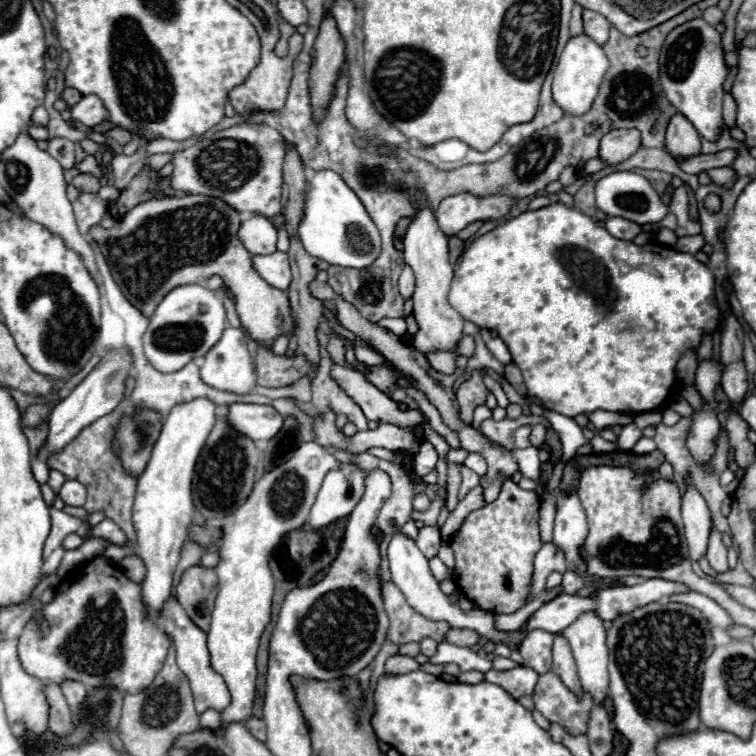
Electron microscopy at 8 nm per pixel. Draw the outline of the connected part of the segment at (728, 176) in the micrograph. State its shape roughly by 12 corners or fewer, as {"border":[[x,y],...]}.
{"border":[[712,168],[708,176],[714,184],[732,186],[736,174],[732,168]]}

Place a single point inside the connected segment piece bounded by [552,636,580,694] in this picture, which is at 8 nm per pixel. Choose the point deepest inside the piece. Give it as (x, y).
(564, 665)

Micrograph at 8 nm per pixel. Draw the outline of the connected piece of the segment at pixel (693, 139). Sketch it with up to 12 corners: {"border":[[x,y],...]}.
{"border":[[680,112],[666,150],[678,160],[700,154],[700,134]]}

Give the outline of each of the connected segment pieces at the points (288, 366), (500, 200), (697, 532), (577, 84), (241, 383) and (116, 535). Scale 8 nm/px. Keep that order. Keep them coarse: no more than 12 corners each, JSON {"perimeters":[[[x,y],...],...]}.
{"perimeters":[[[258,346],[258,384],[288,386],[308,374],[302,356]],[[464,192],[444,198],[436,220],[446,236],[472,222],[506,218],[518,200]],[[696,488],[682,498],[692,560],[708,550],[712,514]],[[570,38],[554,70],[556,104],[588,112],[608,70],[600,44]],[[230,326],[206,354],[200,376],[246,394],[256,374],[242,328]],[[102,520],[90,530],[92,536],[126,546],[124,532],[112,522]]]}

